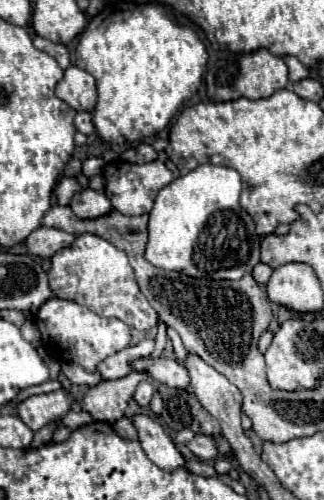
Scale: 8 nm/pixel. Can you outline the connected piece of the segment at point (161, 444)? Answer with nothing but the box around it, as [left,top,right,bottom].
[132,415,184,471]

